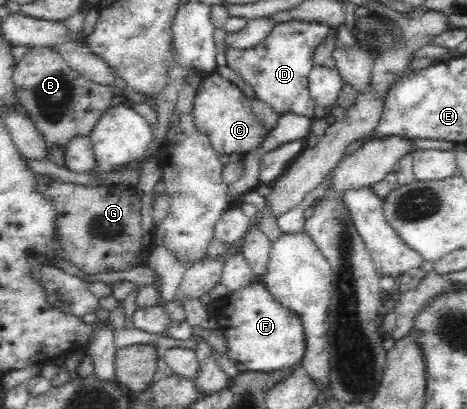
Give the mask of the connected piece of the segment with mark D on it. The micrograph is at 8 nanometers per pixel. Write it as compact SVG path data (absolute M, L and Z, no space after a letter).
M286 21L273 26L268 36L249 49L224 47L227 66L239 73L251 85L257 99L272 107L278 115L296 113L313 118L316 103L311 97L309 73L316 66L313 55L320 41L326 37L330 25L311 21Z

